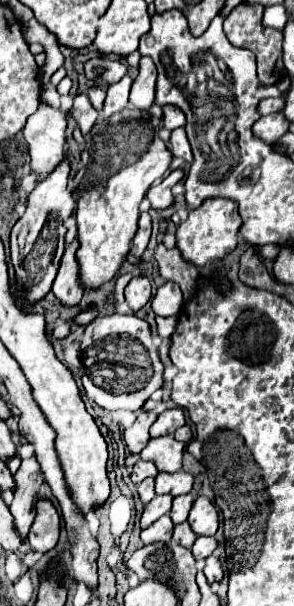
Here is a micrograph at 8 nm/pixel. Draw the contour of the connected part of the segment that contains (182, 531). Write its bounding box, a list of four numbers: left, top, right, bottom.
[172,521,196,547]

